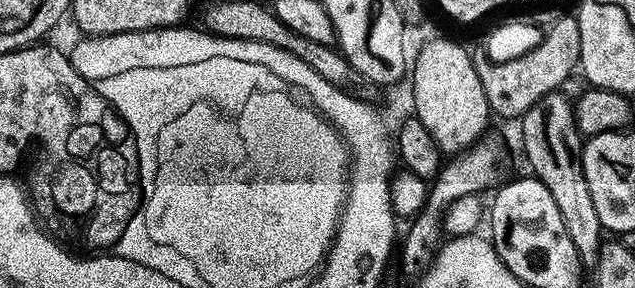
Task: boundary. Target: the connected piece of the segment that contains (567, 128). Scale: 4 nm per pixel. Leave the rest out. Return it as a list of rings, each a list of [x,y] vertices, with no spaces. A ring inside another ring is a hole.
[[[556,90],[540,97],[540,101],[522,115],[522,155],[534,170],[531,171],[533,178],[539,179],[544,189],[552,193],[552,201],[556,201],[556,209],[560,209],[560,217],[564,217],[564,229],[568,229],[568,237],[572,237],[572,245],[576,245],[578,260],[583,268],[593,269],[600,245],[604,242],[604,228],[600,217],[596,217],[596,205],[592,193],[588,193],[588,181],[584,181],[584,137],[578,132],[574,120],[574,104],[562,94],[561,90]]]

